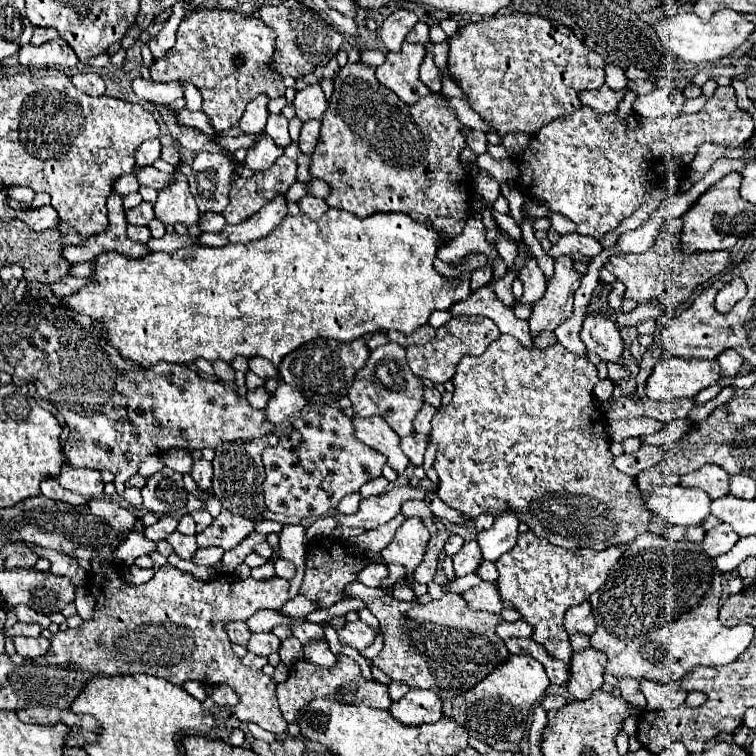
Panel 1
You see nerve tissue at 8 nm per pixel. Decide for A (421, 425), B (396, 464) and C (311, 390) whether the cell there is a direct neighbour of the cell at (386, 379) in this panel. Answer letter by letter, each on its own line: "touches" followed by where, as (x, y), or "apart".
A: touches (416, 416)
B: touches (383, 419)
C: touches (358, 371)

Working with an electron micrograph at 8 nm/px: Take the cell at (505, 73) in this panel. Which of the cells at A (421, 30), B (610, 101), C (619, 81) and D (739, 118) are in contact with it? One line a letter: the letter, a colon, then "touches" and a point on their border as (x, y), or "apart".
A: apart
B: touches (587, 89)
C: touches (604, 73)
D: touches (555, 118)

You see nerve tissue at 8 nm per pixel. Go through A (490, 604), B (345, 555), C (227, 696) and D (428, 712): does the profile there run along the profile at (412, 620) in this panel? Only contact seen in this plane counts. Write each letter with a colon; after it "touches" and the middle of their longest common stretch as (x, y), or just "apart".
A: touches (478, 609)
B: touches (347, 587)
C: apart
D: touches (430, 690)

